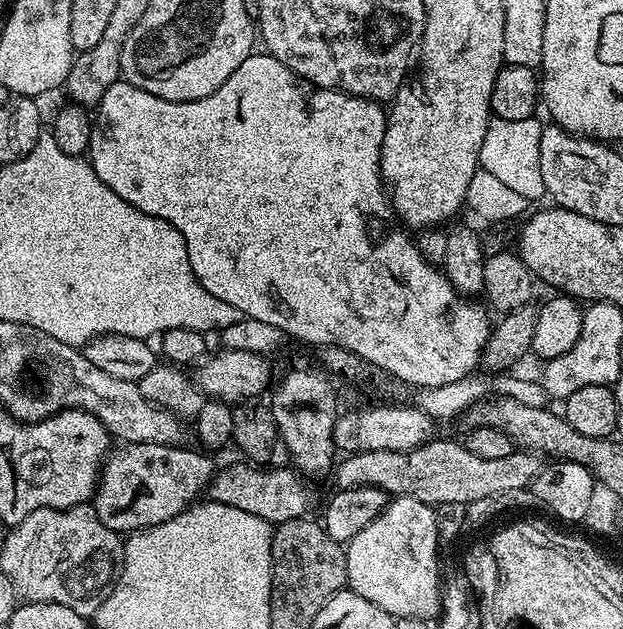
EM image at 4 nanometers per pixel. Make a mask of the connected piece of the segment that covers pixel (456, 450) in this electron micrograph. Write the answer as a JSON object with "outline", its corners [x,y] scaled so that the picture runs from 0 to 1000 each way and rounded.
{"outline":[[[690,698],[669,714],[653,717],[583,717],[562,720],[538,739],[541,777],[578,771],[608,774],[621,787],[665,790],[697,806],[711,800],[753,803],[762,793],[780,792],[795,781],[851,776],[872,744],[872,733],[854,717],[827,717],[807,730],[769,730],[756,723],[738,700]]]}

